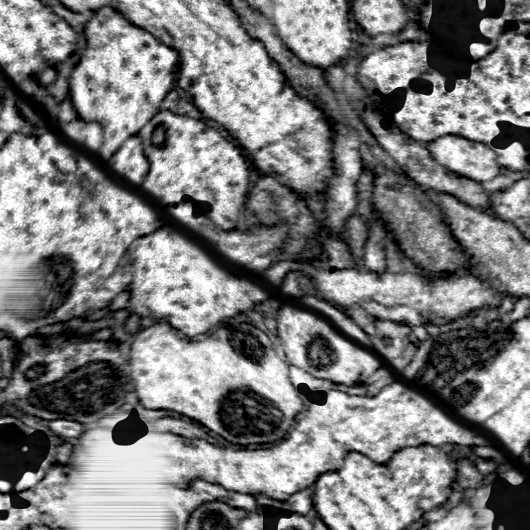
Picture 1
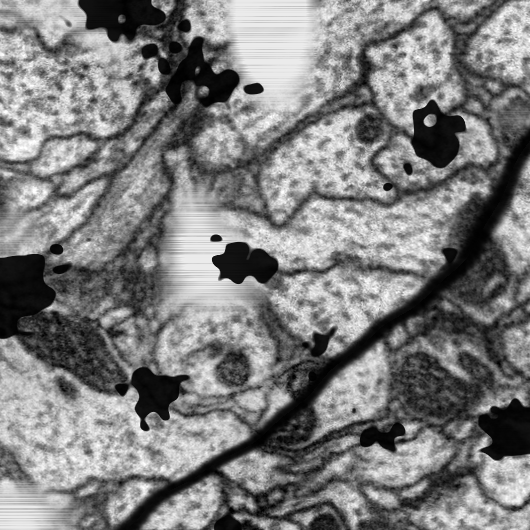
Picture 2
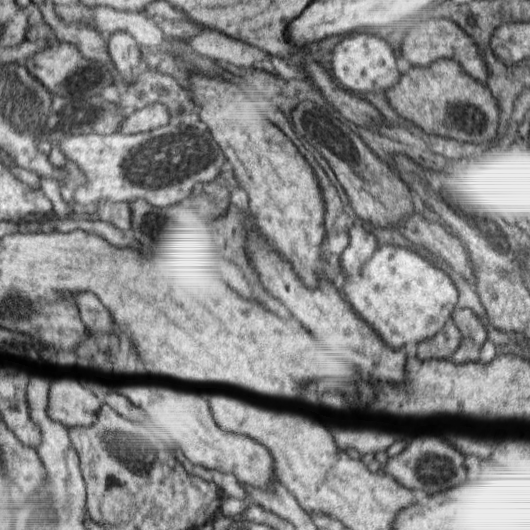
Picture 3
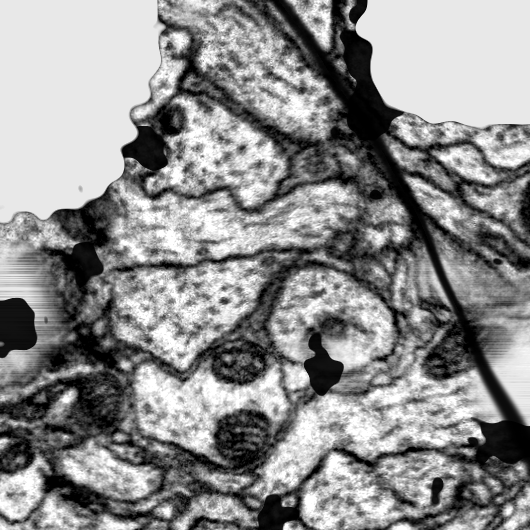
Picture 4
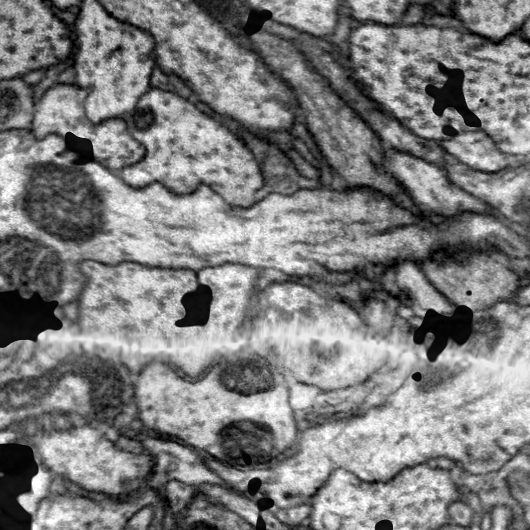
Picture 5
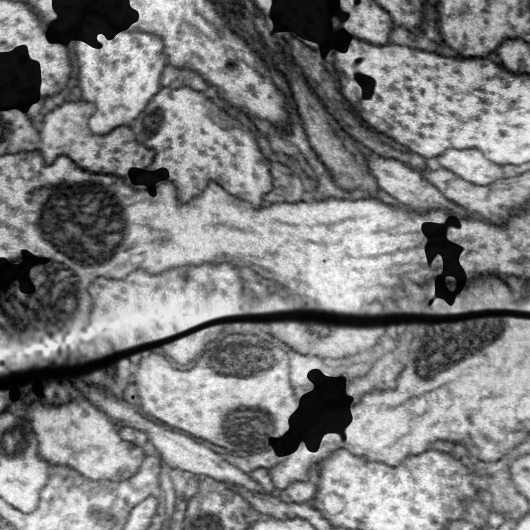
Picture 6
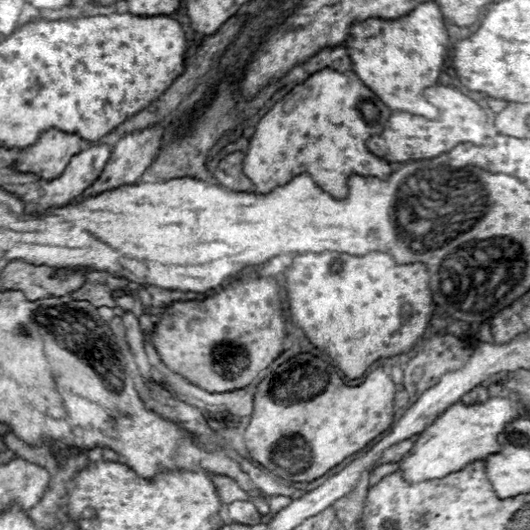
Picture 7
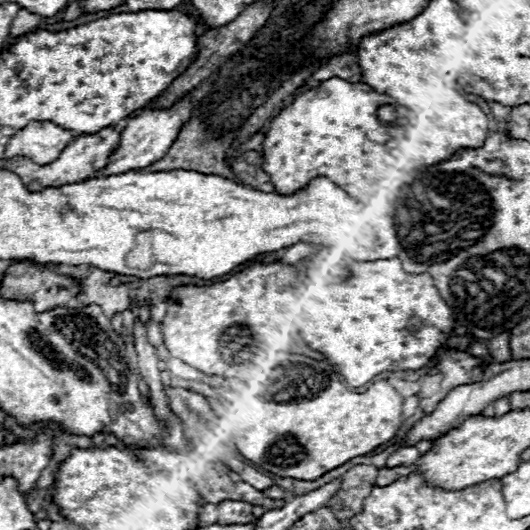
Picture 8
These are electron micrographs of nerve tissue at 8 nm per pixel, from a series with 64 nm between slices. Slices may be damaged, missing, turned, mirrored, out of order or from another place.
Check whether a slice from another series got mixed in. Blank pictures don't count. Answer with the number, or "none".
3

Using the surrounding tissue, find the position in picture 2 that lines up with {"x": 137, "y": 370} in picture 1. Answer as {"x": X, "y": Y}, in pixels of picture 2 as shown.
{"x": 383, "y": 375}

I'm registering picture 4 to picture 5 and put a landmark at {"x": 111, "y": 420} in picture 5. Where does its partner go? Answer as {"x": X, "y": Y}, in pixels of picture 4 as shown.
{"x": 108, "y": 427}

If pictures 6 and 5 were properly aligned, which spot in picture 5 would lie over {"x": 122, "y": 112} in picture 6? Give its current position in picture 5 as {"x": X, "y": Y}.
{"x": 113, "y": 102}

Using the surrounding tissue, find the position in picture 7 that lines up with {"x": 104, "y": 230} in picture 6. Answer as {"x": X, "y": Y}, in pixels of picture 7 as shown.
{"x": 415, "y": 215}

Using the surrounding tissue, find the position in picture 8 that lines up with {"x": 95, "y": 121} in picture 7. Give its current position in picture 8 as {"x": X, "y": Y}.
{"x": 92, "y": 115}

